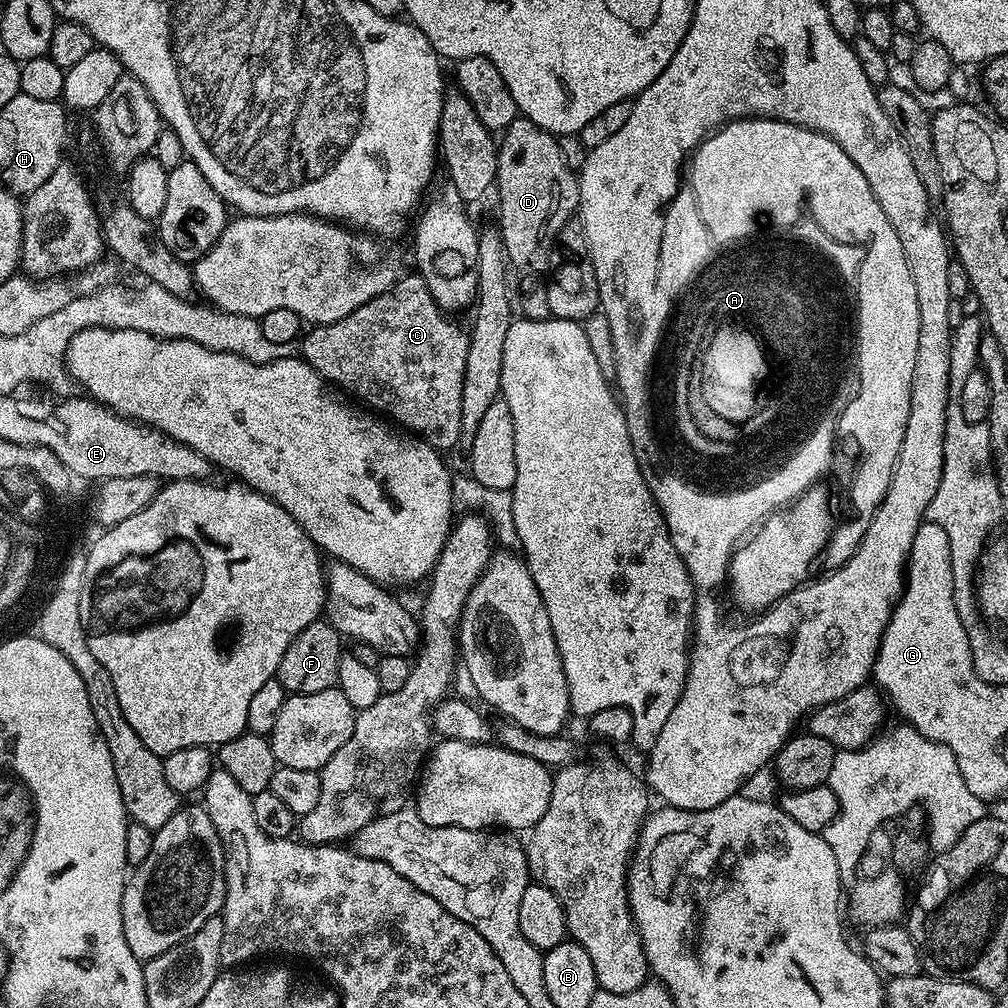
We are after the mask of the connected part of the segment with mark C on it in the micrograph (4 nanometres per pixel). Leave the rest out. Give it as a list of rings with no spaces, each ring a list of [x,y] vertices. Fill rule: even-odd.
[[[401,275],[390,286],[390,290],[378,294],[378,298],[370,298],[370,302],[358,306],[354,314],[346,314],[346,318],[338,322],[308,330],[312,332],[305,331],[302,336],[304,345],[301,348],[299,345],[298,352],[329,384],[345,393],[353,392],[348,394],[363,402],[369,409],[383,414],[401,429],[419,436],[432,448],[445,450],[444,448],[460,444],[462,378],[466,370],[468,332],[465,325],[463,328],[456,318],[440,308],[438,302],[434,302],[420,275],[411,275]]]

